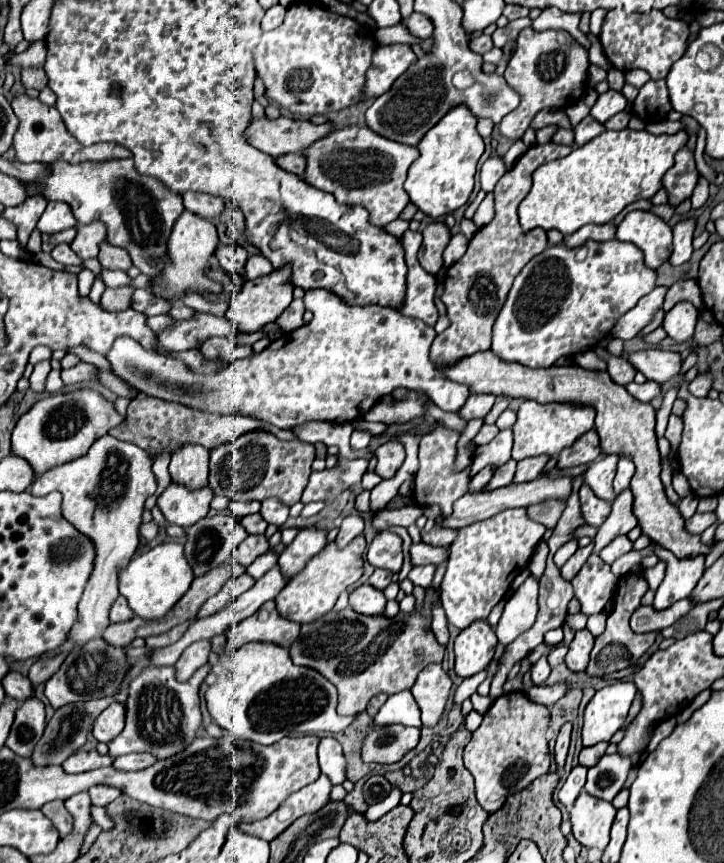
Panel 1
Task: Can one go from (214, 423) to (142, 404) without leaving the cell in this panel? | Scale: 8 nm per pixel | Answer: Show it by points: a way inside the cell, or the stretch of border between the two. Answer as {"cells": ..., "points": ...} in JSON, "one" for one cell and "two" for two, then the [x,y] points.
{"cells":"one","points":[[214,426],[157,423]]}

